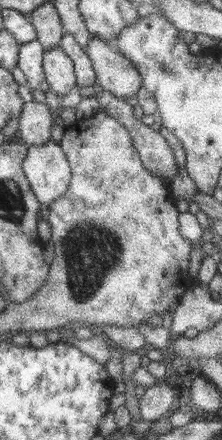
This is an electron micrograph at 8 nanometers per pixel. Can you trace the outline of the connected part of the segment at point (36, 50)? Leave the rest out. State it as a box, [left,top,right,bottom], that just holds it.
[17,39,50,93]

